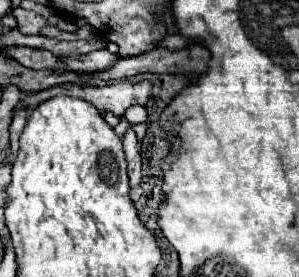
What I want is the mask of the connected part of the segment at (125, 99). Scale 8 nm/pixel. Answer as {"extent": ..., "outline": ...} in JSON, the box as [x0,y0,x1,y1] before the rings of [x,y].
{"extent":[25,80,153,116],"outline":[[[121,80],[115,84],[105,84],[105,86],[77,86],[77,84],[61,84],[61,86],[53,86],[47,88],[43,92],[37,92],[29,98],[25,98],[25,106],[33,108],[39,102],[59,96],[59,94],[73,94],[75,98],[87,100],[93,106],[97,106],[101,112],[105,110],[113,110],[115,116],[123,116],[125,110],[133,104],[141,104],[145,106],[147,100],[151,98],[151,90],[153,84],[149,80],[141,80],[141,82],[129,82],[129,80]]]}

